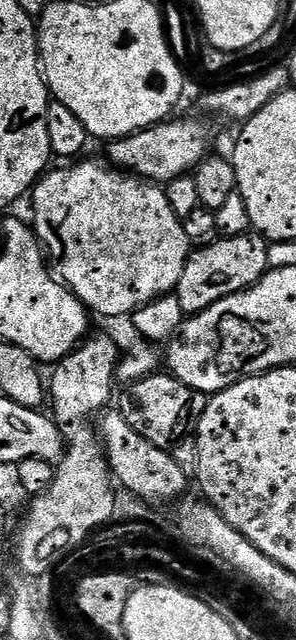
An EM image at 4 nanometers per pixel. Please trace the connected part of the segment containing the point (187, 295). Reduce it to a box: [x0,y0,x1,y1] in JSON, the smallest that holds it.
[173,233,269,316]

